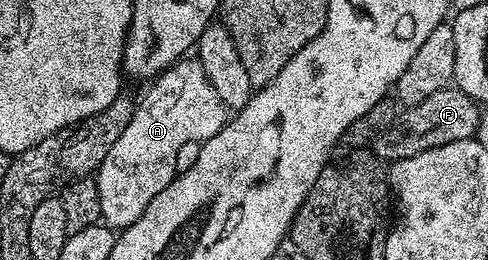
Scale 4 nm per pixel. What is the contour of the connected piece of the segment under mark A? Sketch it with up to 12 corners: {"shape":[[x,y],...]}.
{"shape":[[198,58],[159,72],[94,176],[122,229],[229,118]]}

